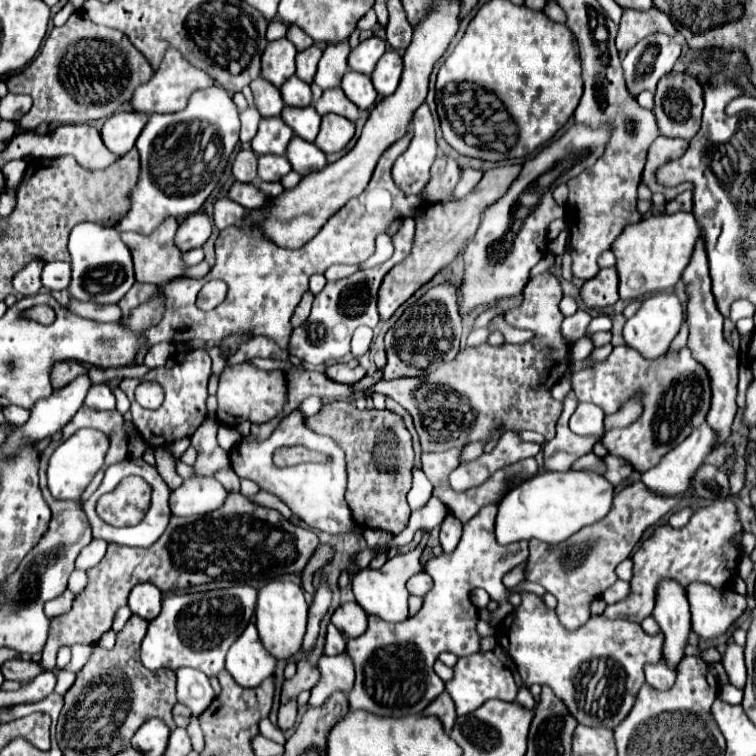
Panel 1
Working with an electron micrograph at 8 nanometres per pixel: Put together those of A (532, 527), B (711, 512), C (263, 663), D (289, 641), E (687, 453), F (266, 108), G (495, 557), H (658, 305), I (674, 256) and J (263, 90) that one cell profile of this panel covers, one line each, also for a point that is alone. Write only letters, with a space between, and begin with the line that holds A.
A
B
C
D
E
F J
G
H
I

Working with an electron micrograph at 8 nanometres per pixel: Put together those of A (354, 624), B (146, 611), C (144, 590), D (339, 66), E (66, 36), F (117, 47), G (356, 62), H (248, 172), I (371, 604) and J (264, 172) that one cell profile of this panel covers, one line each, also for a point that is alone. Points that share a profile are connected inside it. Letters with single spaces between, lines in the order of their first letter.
A
B C
D
E F
G
H
I
J

